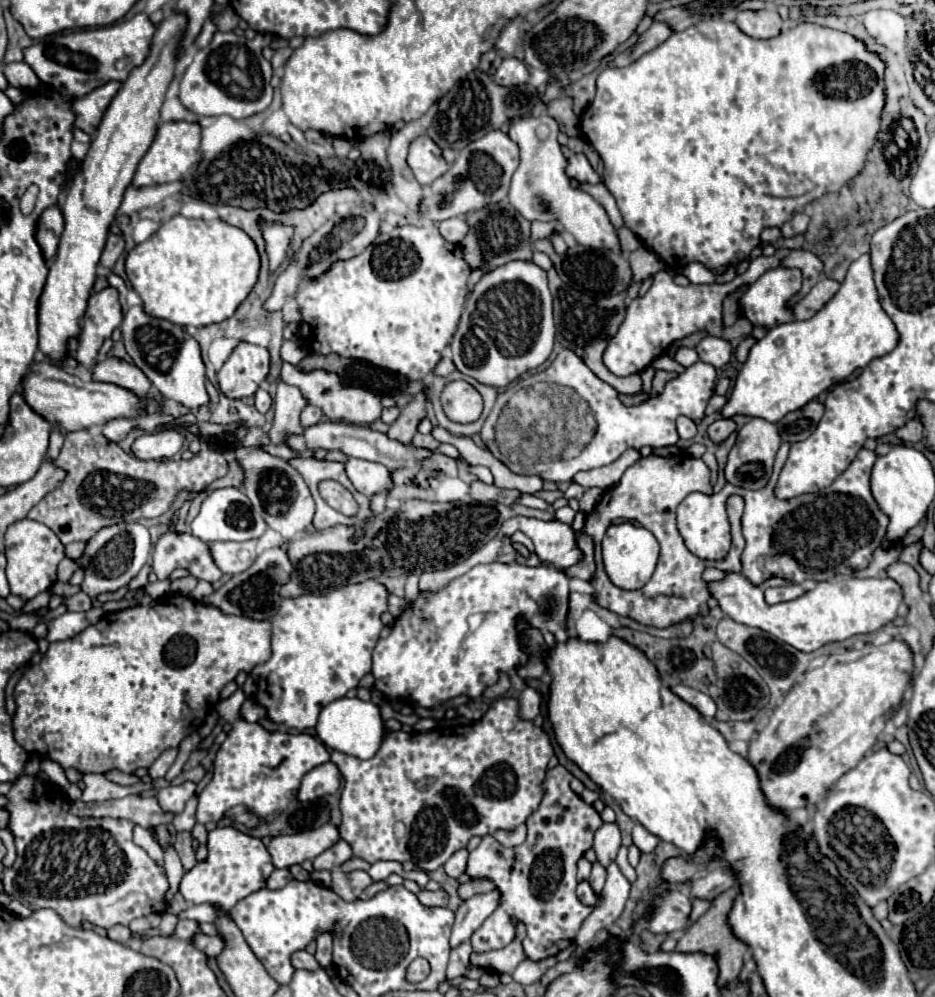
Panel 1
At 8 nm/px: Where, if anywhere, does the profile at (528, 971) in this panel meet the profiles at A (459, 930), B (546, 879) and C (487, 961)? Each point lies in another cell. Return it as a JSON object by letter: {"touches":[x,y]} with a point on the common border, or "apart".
{"A":"apart","B":{"touches":[540,958]},"C":{"touches":[517,966]}}

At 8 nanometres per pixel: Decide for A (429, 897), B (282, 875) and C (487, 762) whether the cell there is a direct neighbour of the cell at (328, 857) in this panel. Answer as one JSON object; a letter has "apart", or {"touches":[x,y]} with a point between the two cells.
{"A":"apart","B":"apart","C":{"touches":[348,844]}}

